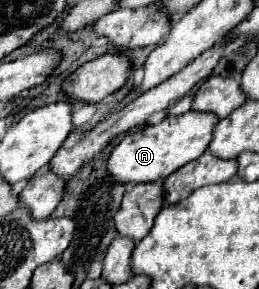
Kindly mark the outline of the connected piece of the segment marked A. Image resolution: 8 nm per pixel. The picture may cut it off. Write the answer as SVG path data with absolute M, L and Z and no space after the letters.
M188 111L174 119L164 119L158 125L148 125L142 131L128 133L110 153L108 157L108 175L116 183L154 183L156 179L166 179L170 173L180 169L182 165L198 159L210 139L212 129L218 119L210 119L210 115L198 115L198 111Z

